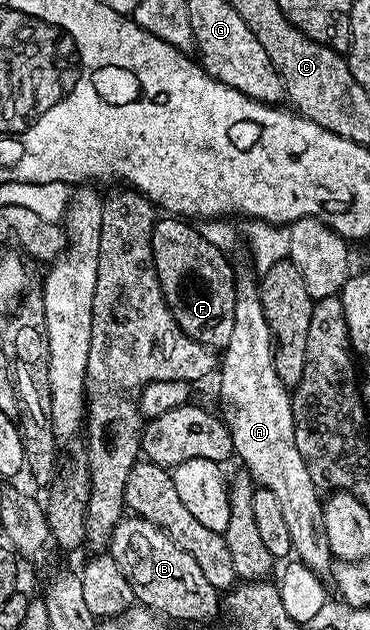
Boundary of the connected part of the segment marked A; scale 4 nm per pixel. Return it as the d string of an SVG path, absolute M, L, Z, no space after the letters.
M252 272L249 273L236 274L235 331L231 331L231 339L224 345L219 357L221 393L233 408L233 418L228 418L227 424L233 435L236 456L245 460L244 468L249 476L260 488L271 491L279 499L296 560L305 564L311 572L325 575L332 570L335 558L325 534L323 501L295 443L293 398L279 379L273 354L273 332L269 330L263 311L259 281Z

